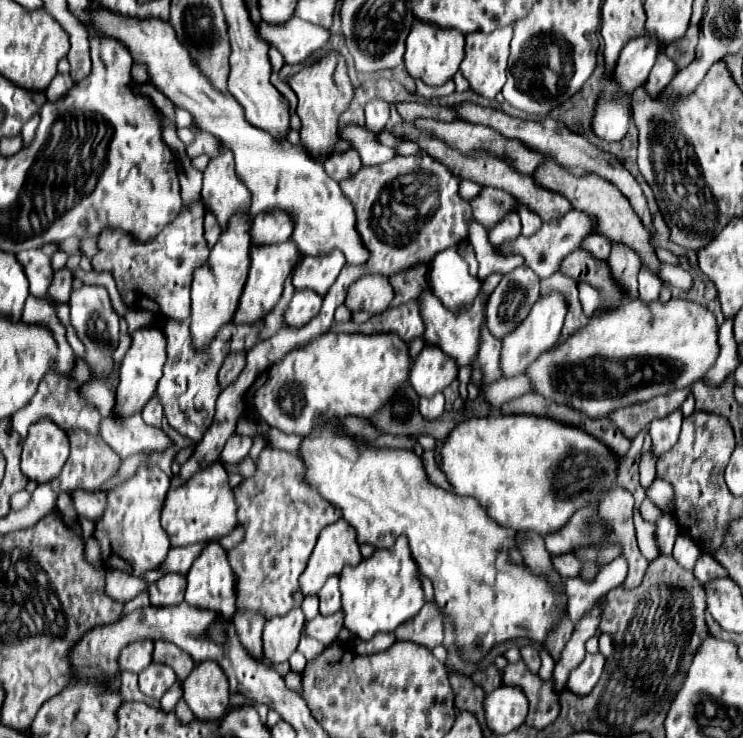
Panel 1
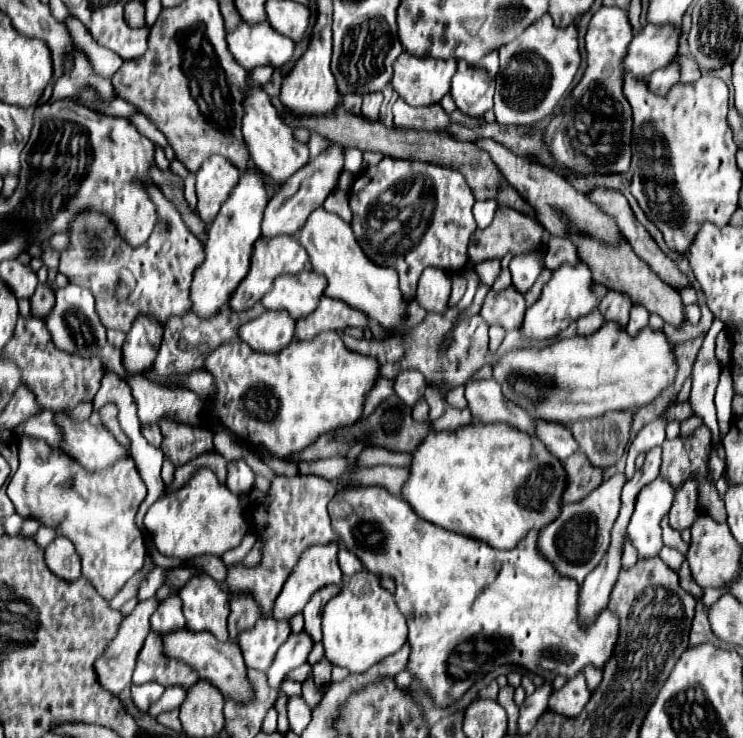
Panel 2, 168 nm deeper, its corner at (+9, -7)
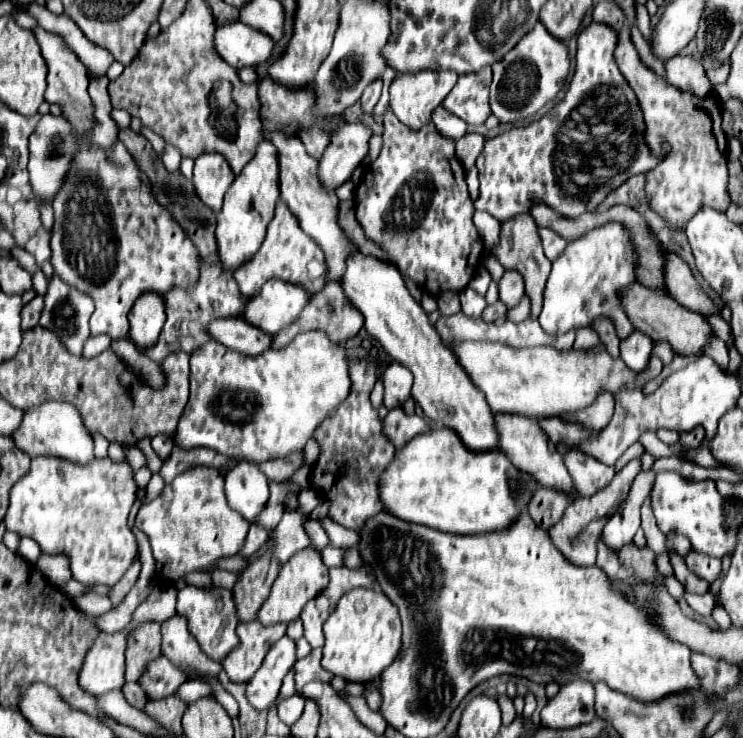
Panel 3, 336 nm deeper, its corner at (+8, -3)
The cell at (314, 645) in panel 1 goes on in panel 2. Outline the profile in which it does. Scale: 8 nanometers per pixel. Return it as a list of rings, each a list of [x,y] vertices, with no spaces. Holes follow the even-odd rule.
[[[309,680],[309,682],[305,682],[303,684],[303,700],[307,702],[307,706],[313,710],[319,702],[321,702],[321,698],[323,698],[323,692],[321,690],[317,690],[317,686],[313,684],[313,680]]]

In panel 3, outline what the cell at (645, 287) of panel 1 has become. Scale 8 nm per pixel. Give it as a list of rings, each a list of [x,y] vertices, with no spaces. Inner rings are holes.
[[[634,330],[634,334],[630,334],[630,338],[624,338],[620,342],[620,358],[626,362],[628,368],[640,372],[644,370],[644,366],[648,364],[652,352],[652,342],[650,338],[646,338],[646,334]]]

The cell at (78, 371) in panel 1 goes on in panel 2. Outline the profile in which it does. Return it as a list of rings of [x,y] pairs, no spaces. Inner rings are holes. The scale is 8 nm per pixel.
[[[108,403],[105,407],[102,407],[99,411],[100,418],[107,426],[107,428],[111,431],[111,434],[117,438],[117,442],[121,444],[121,446],[125,446],[125,450],[129,450],[129,446],[131,446],[131,440],[123,434],[123,430],[121,429],[117,416],[118,409],[114,403]]]

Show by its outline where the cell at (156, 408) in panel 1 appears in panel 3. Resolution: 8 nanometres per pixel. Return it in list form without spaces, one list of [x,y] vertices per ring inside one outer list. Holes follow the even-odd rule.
[[[158,434],[158,438],[152,438],[152,448],[164,460],[164,458],[170,456],[170,452],[174,448],[174,438],[172,436],[166,436],[166,434]]]

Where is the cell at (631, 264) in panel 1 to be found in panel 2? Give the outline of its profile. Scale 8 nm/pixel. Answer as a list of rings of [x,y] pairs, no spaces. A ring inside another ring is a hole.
[[[609,290],[607,296],[599,304],[599,312],[603,314],[605,322],[617,322],[617,326],[621,330],[625,330],[625,326],[627,326],[629,308],[631,308],[629,302],[625,302],[625,298],[617,298],[617,294],[613,294],[613,290]]]

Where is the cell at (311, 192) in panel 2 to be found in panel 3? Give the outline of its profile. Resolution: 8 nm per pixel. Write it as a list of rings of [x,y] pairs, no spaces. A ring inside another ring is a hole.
[[[346,124],[334,134],[318,164],[318,178],[322,180],[324,190],[334,192],[352,176],[354,168],[368,152],[370,136],[372,132],[362,124]]]

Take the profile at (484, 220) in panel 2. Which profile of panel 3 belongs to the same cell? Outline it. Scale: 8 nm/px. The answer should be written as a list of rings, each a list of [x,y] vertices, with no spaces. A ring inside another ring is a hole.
[[[476,210],[474,212],[474,224],[480,232],[480,238],[484,242],[484,246],[492,246],[498,240],[498,232],[500,232],[500,222],[496,218],[490,218],[486,212]]]

